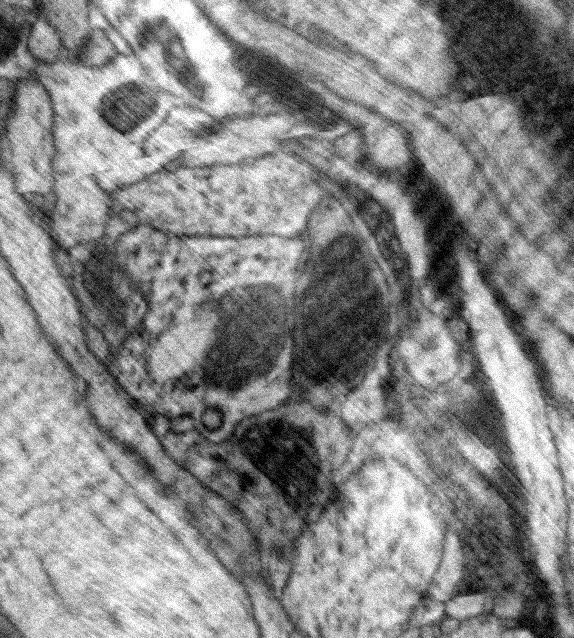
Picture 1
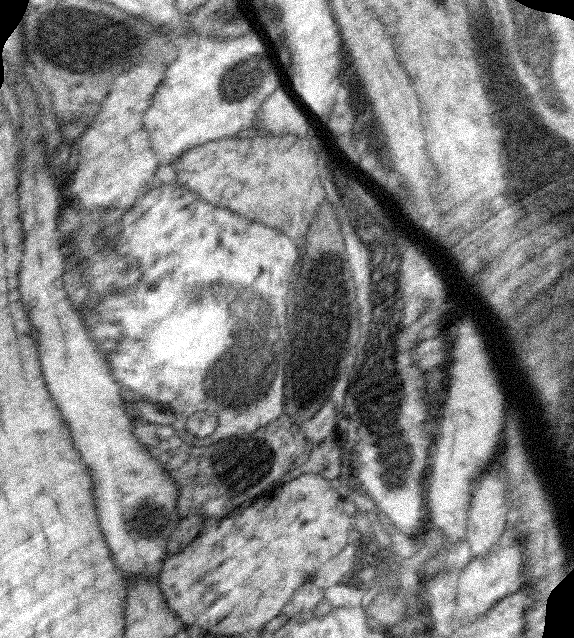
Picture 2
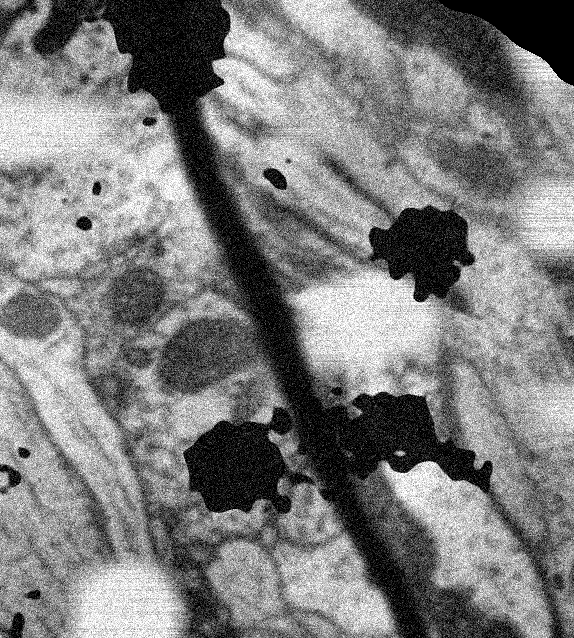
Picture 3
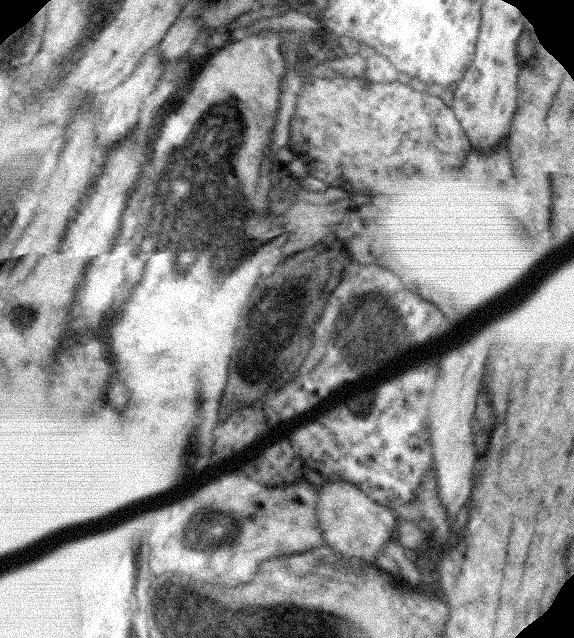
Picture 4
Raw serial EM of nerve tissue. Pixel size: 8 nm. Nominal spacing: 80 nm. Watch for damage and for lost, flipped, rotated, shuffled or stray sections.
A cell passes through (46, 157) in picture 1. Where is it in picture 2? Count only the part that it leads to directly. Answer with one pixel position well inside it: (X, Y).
(113, 170)

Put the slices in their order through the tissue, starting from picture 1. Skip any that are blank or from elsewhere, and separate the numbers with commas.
1, 2, 3, 4

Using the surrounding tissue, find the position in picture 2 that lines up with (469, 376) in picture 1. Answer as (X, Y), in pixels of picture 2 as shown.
(412, 440)

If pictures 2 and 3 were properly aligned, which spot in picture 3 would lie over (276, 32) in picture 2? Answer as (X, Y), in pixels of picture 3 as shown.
(446, 569)

